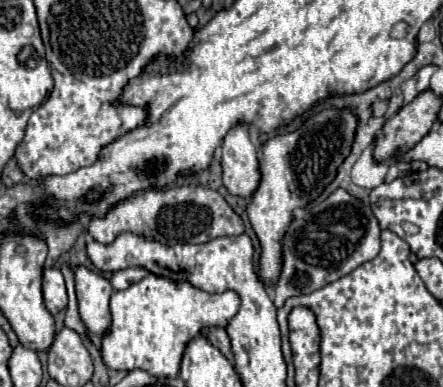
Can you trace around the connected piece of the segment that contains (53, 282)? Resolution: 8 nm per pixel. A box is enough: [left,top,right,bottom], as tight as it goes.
[42,266,68,314]

